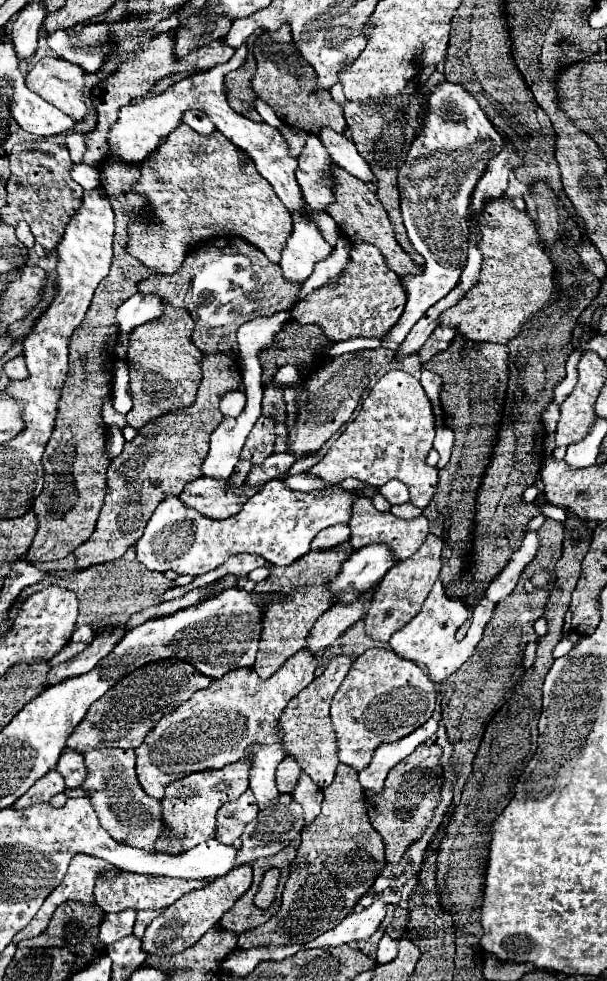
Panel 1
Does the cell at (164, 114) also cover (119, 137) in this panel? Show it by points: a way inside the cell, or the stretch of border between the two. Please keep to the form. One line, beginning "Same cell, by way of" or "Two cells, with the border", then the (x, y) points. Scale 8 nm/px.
Same cell, by way of (143, 124)

